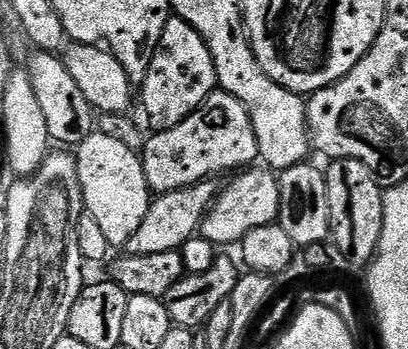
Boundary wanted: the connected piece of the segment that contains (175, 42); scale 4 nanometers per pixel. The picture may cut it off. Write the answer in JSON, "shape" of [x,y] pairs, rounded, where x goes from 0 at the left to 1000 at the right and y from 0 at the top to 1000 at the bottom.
{"shape":[[[417,49],[409,72],[400,72],[400,106],[390,106],[390,129],[370,163],[370,186],[360,198],[360,221],[341,244],[341,295],[365,338],[377,378],[429,370],[439,347],[468,335],[520,261],[534,258],[527,175],[517,175],[517,140],[458,72],[458,60]]]}

